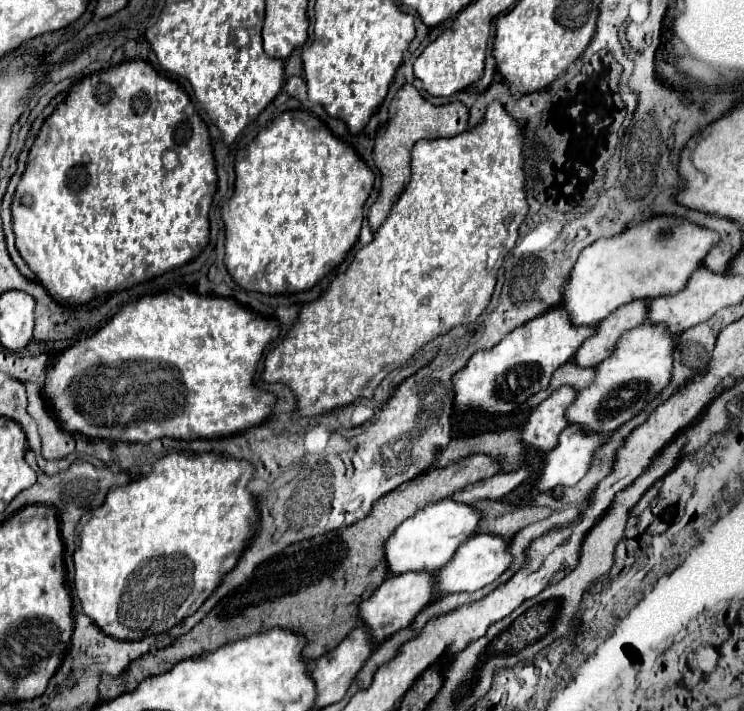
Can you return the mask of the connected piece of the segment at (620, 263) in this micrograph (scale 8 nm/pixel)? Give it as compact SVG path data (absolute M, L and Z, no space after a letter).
M655 216L649 222L635 224L629 230L625 230L623 234L613 236L613 238L601 238L581 252L581 256L571 272L571 278L565 286L563 306L575 324L593 326L593 324L601 322L603 318L607 318L619 306L629 304L633 300L677 294L679 290L683 290L683 286L687 286L691 274L703 264L703 258L717 244L719 244L717 232L713 232L705 226L695 226L693 222L679 218L679 216Z

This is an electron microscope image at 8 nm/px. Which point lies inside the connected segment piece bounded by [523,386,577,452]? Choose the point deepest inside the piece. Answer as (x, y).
(548, 420)

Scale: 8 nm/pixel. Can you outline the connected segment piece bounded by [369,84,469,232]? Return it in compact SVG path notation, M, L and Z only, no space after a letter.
M405 84L389 106L389 120L375 136L373 160L381 172L381 194L377 202L371 206L369 212L369 226L371 230L379 230L379 226L387 220L391 206L397 202L405 184L409 182L409 164L411 164L411 148L415 142L423 138L451 138L467 130L469 110L461 102L449 102L443 106L429 104L413 84Z

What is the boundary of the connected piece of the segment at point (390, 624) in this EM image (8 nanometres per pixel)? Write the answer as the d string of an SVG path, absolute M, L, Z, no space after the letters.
M433 570L405 572L387 578L383 586L379 586L375 594L359 606L359 614L367 628L371 630L373 640L377 644L383 644L387 638L391 638L391 634L409 626L415 620L415 616L427 606L427 602L433 600L435 600L435 572Z

